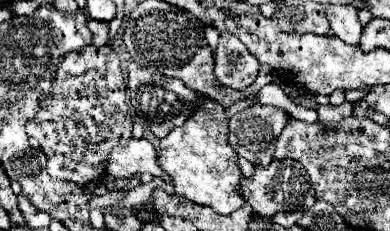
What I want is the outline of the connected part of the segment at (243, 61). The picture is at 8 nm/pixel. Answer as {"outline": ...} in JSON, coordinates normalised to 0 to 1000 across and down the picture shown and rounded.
{"outline":[[[564,152],[554,255],[554,342],[590,385],[636,385],[656,342],[656,255],[600,152]]]}

